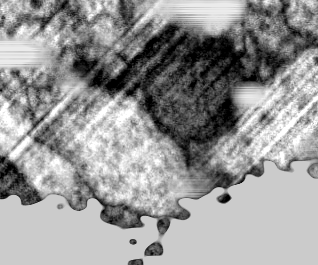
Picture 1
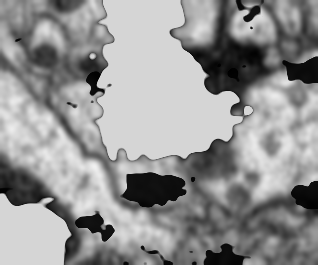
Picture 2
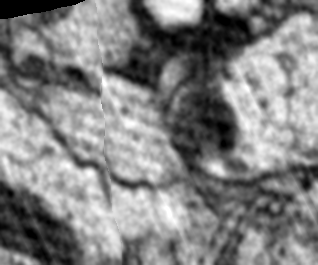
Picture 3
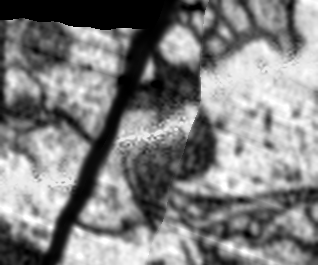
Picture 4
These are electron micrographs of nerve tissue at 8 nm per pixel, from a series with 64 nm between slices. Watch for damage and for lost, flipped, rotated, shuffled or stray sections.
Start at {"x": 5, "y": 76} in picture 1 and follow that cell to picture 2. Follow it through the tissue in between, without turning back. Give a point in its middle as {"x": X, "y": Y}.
{"x": 14, "y": 53}

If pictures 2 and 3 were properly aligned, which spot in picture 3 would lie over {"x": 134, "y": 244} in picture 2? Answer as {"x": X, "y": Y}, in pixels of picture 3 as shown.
{"x": 136, "y": 223}

